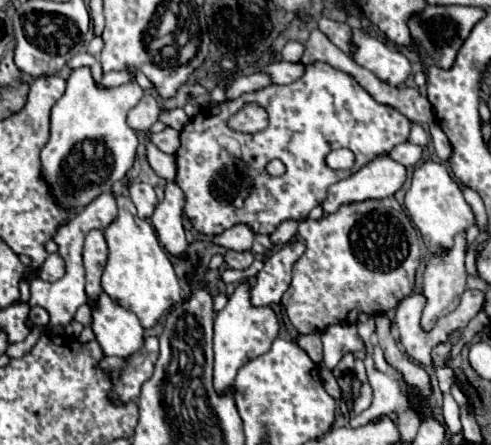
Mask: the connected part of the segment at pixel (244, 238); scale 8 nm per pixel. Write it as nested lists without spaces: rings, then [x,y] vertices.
[[[236,224],[228,230],[224,230],[222,234],[214,236],[214,242],[228,248],[228,250],[250,250],[252,248],[252,240],[254,240],[254,232],[248,224]]]

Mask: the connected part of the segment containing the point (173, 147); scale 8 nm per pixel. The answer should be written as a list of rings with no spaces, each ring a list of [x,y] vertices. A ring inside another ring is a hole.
[[[170,126],[166,130],[162,130],[162,132],[158,132],[158,134],[152,134],[150,138],[166,154],[174,154],[178,150],[178,146],[180,146],[180,132],[170,128]]]

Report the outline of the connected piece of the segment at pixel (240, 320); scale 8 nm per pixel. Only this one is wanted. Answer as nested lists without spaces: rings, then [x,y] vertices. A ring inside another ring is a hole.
[[[242,282],[214,320],[214,388],[218,392],[224,392],[234,384],[240,366],[270,350],[280,332],[276,312],[270,306],[254,306],[250,302],[250,288],[248,282]]]

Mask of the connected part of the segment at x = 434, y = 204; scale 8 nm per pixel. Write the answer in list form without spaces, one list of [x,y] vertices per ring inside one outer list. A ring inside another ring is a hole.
[[[426,160],[412,174],[412,186],[406,192],[404,206],[408,210],[410,220],[420,230],[428,252],[438,252],[440,248],[450,248],[454,236],[460,230],[468,230],[474,224],[474,212],[466,204],[458,182],[450,176],[450,170],[442,162]]]

